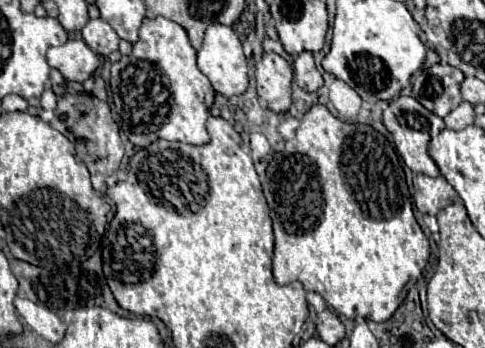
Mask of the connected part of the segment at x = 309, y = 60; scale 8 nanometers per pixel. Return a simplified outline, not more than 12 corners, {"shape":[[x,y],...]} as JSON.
{"shape":[[310,52],[294,60],[294,80],[302,90],[314,92],[322,86]]}

